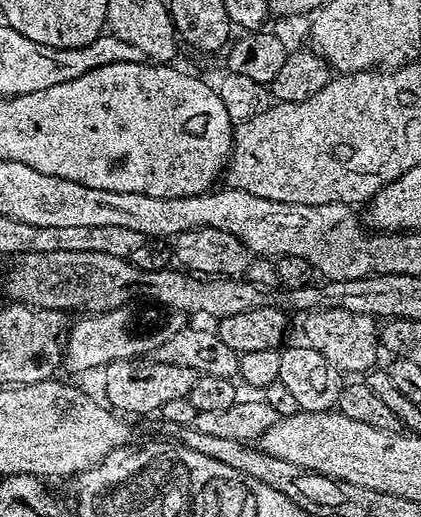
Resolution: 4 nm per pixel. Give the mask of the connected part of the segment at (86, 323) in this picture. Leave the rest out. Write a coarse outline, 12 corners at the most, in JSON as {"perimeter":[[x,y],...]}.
{"perimeter":[[127,307],[79,317],[63,345],[62,370],[95,371],[150,356],[188,316],[134,335]]}

